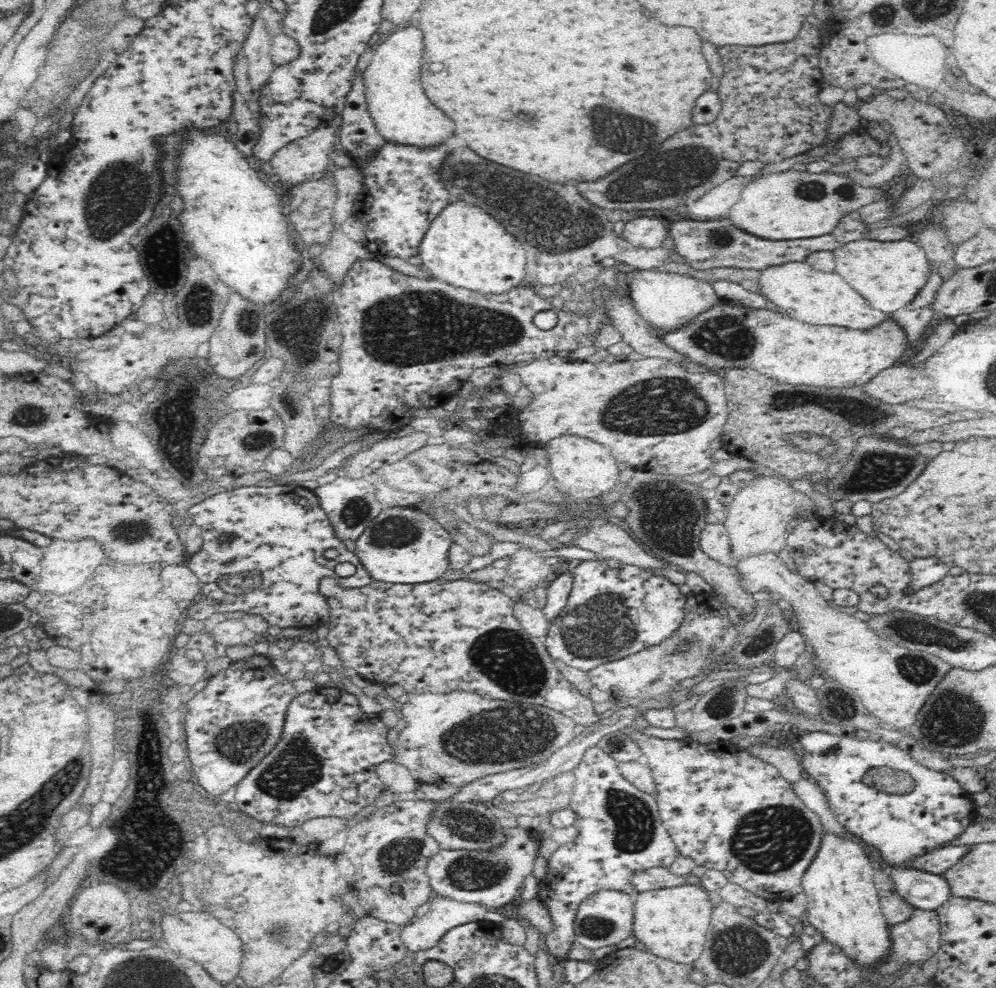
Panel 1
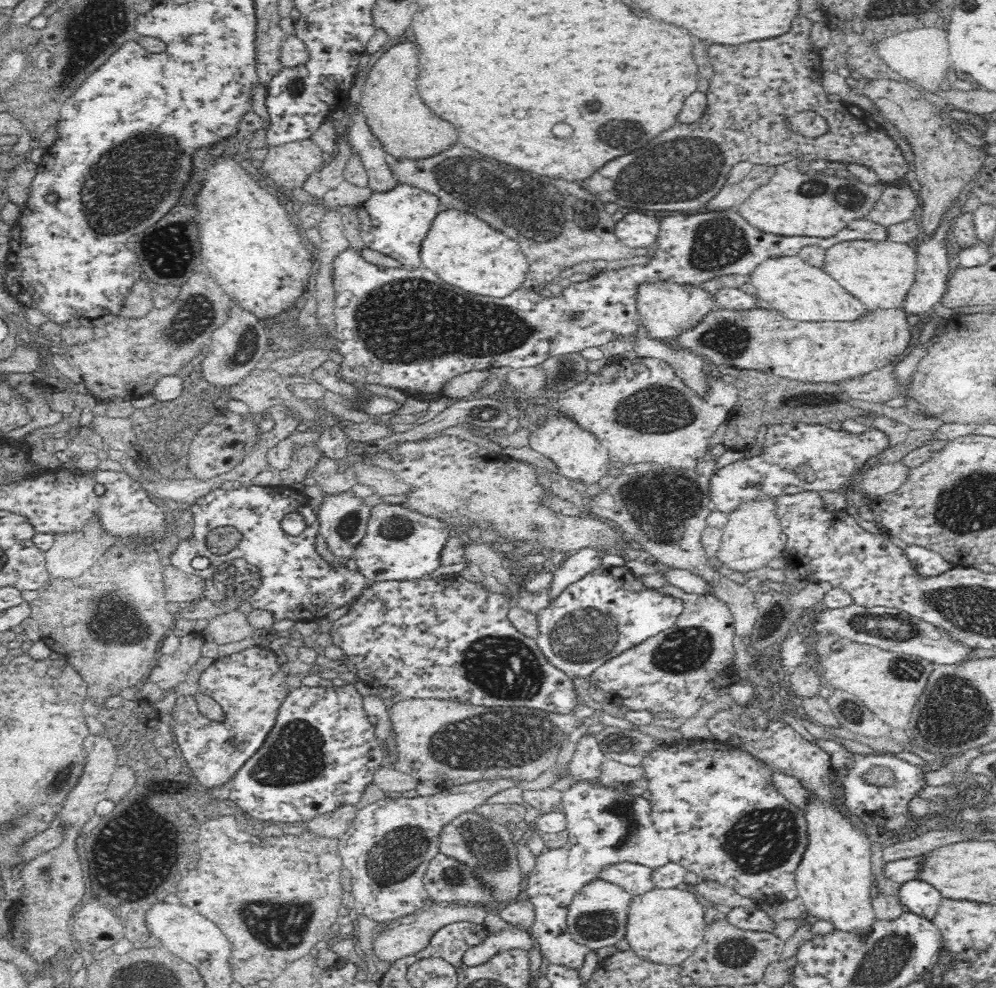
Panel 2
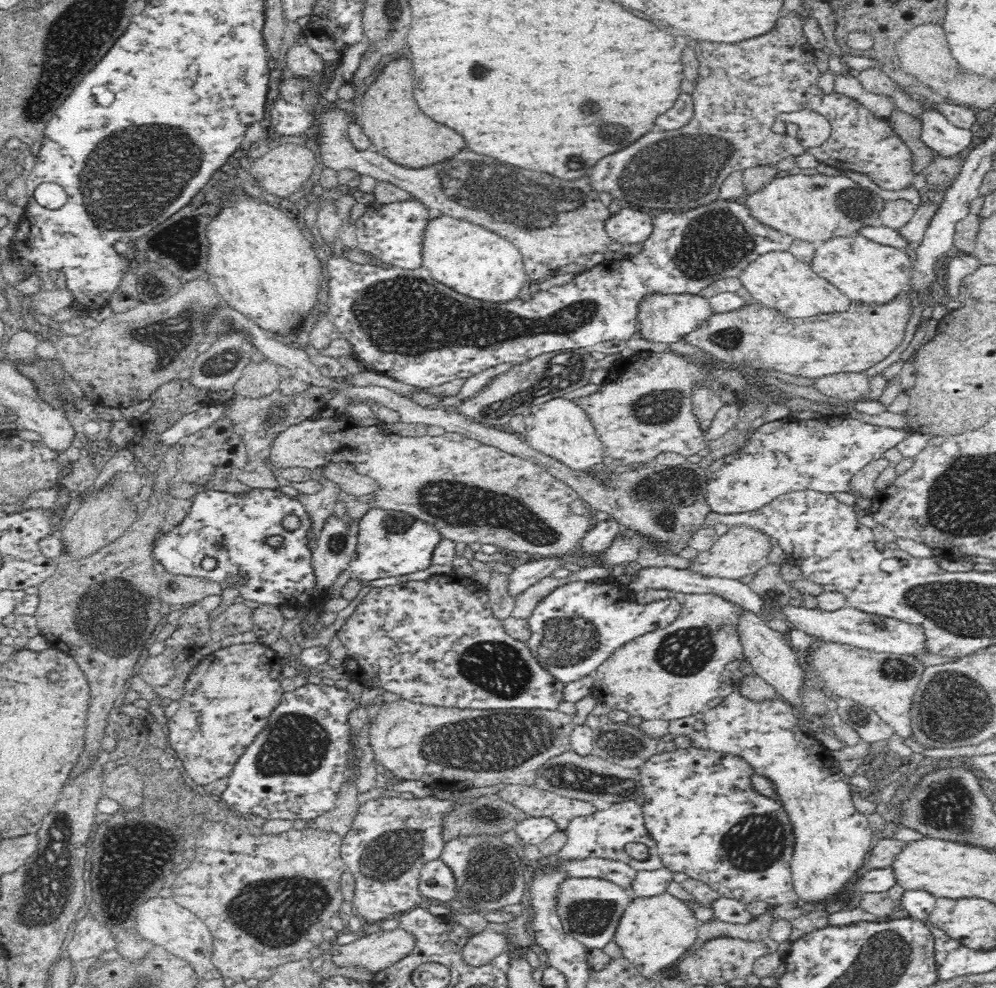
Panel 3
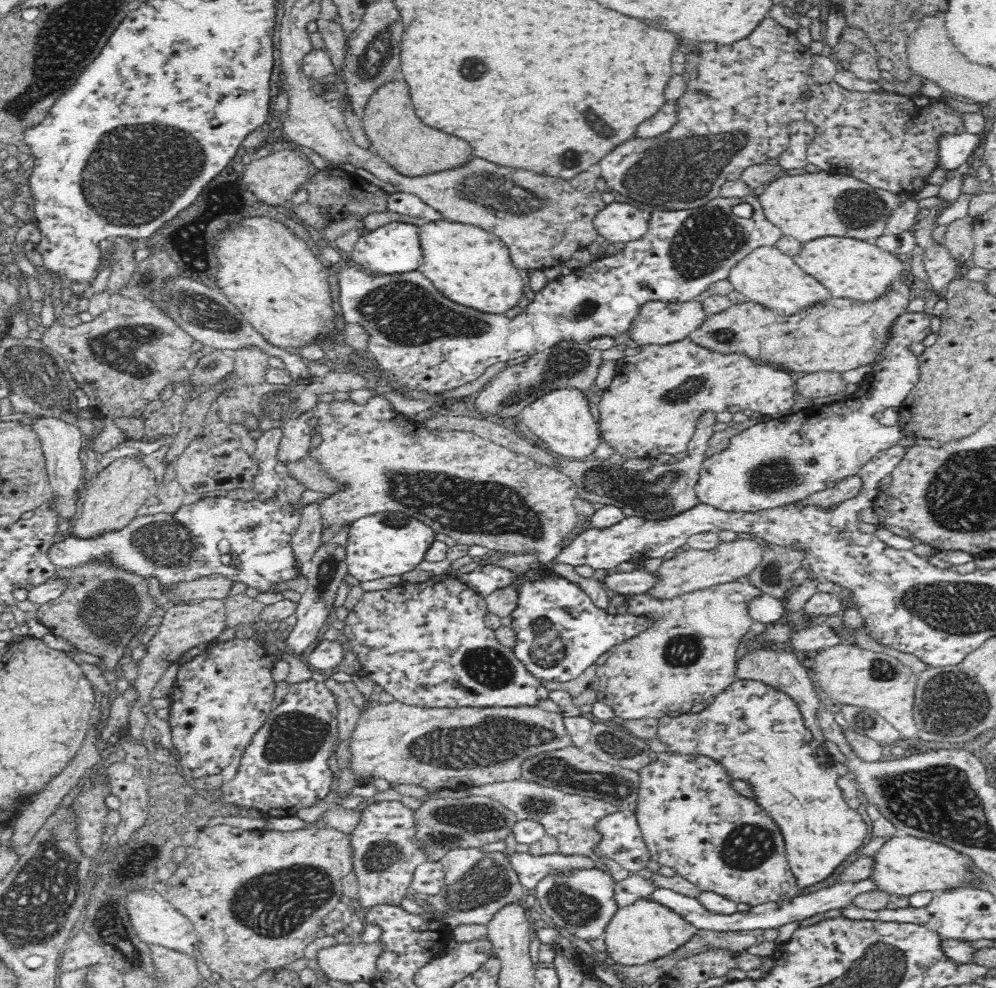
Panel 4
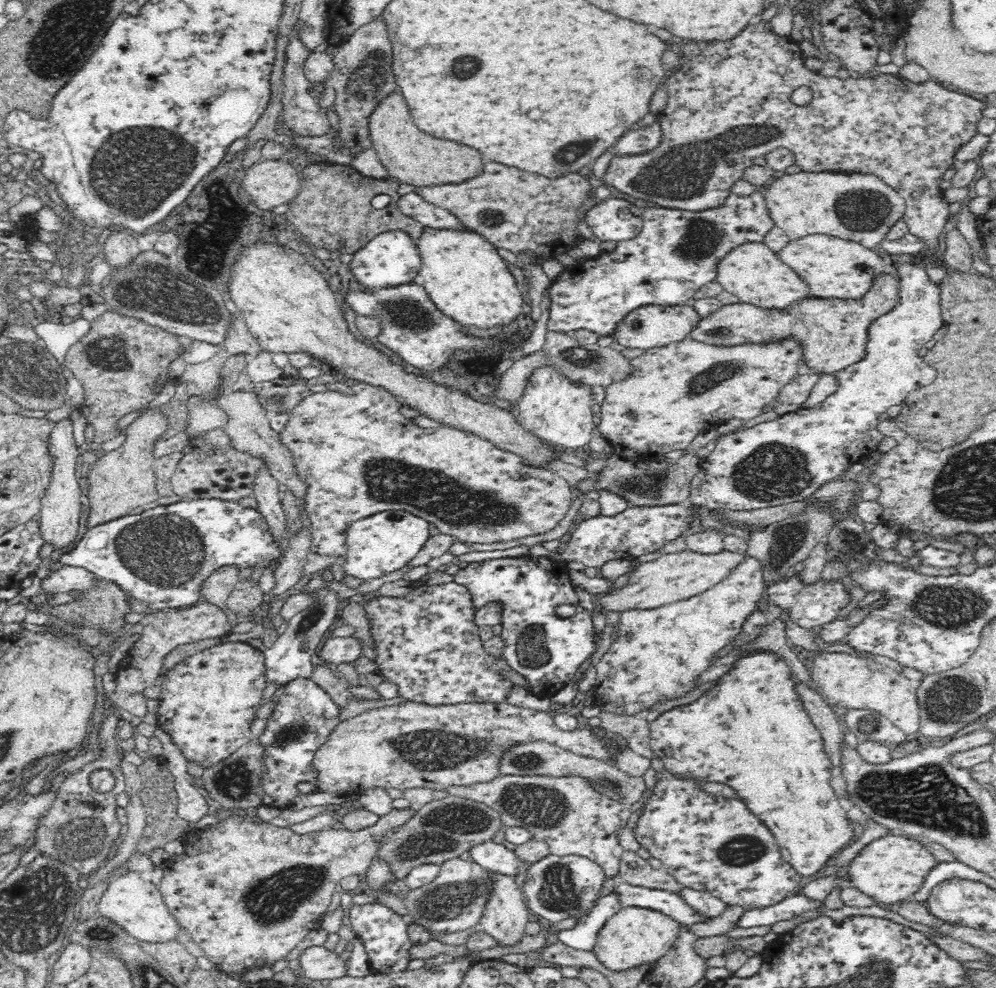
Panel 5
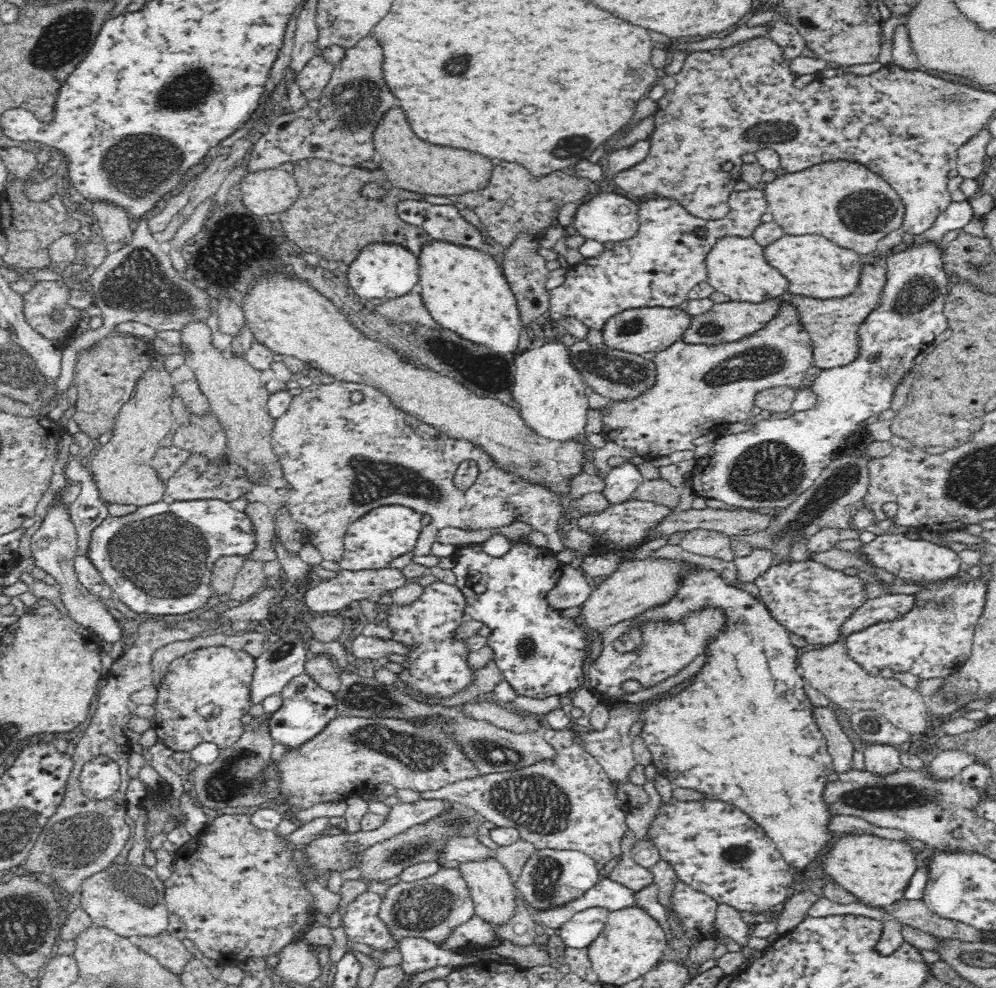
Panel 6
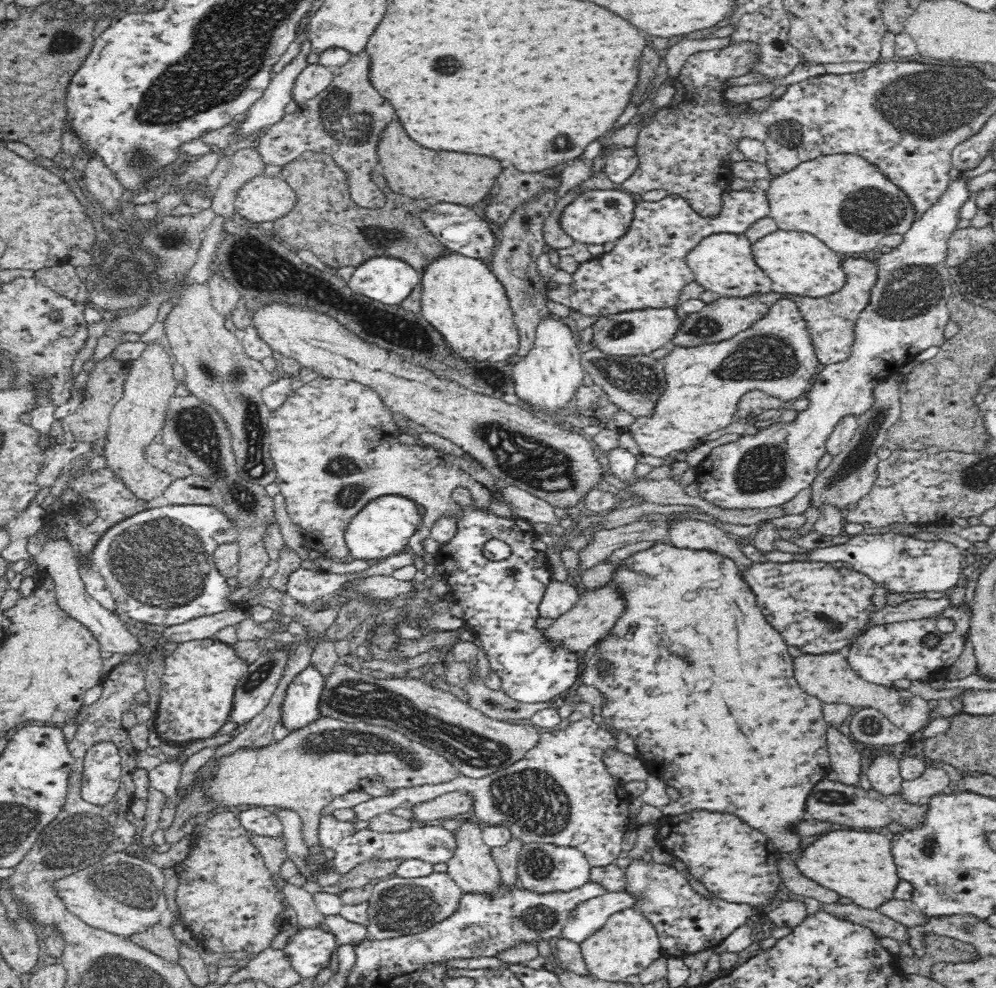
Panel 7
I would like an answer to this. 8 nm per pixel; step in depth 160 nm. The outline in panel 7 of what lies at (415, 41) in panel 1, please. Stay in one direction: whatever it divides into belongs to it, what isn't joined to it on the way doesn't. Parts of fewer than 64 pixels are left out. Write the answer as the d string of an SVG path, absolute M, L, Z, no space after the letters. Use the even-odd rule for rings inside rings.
M392 120L384 128L384 132L380 134L377 148L377 158L384 169L383 176L387 185L395 193L415 199L434 198L438 201L474 206L489 193L496 182L494 178L500 174L498 170L502 170L498 160L494 160L494 158L486 158L486 156L478 156L478 154L458 154L458 152L454 154L454 152L446 152L446 150L428 150L406 134L400 120Z

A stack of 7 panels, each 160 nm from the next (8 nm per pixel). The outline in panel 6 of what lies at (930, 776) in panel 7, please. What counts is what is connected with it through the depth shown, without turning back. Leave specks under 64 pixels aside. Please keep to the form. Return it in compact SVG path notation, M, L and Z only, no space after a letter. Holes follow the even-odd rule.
M942 749L936 752L937 755L928 762L932 777L938 779L956 777L966 766L977 760L976 752L956 749Z

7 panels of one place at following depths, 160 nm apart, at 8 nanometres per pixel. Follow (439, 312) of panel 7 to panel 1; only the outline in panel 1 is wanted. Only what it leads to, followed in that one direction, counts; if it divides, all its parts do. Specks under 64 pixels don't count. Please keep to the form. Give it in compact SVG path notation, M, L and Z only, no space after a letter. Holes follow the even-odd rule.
M456 199L446 205L440 214L430 223L424 239L419 247L419 256L422 266L428 268L428 276L440 276L448 284L460 286L476 292L492 292L502 294L516 287L524 278L524 266L526 266L527 252L522 244L504 224L474 203L462 199Z

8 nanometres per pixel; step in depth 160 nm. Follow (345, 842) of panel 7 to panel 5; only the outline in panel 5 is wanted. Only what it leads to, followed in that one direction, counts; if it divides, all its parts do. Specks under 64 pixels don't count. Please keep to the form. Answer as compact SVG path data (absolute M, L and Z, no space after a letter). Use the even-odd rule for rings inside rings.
M493 841L478 844L468 850L470 856L478 864L488 867L489 870L497 872L498 875L515 878L518 874L526 874L533 868L533 864L520 859L516 851L509 850L501 843Z

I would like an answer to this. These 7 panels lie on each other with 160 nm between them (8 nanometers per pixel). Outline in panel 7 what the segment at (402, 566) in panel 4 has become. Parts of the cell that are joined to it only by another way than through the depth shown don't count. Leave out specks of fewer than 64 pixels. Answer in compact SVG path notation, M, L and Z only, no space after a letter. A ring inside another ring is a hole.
M386 496L376 498L364 506L346 527L344 541L347 552L353 560L384 560L402 552L409 544L409 538L416 533L421 516L418 505L403 496Z

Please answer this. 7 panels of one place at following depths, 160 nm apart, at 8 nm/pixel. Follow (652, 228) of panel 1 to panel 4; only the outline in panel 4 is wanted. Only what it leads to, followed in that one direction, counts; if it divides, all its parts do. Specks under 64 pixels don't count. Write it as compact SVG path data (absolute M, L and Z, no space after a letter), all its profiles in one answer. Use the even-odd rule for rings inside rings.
M614 201L600 210L594 226L606 243L640 241L648 232L650 213L629 203Z

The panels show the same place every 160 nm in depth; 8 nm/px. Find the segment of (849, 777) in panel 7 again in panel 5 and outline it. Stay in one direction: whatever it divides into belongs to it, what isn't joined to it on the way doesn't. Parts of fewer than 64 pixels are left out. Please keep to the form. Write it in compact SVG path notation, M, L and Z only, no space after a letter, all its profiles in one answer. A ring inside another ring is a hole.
M795 676L793 684L795 684L795 690L801 698L811 722L822 736L823 747L830 762L834 767L843 767L840 743L844 741L845 730L838 722L834 711L830 709L830 703L821 695L819 690Z

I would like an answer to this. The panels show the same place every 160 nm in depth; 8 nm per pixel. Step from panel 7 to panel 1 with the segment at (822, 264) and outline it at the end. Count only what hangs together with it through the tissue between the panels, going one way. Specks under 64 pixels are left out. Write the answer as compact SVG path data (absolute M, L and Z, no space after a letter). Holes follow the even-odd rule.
M913 236L902 241L879 242L871 239L854 240L845 243L841 248L834 251L836 256L836 273L842 274L846 279L874 308L884 310L884 312L896 312L910 304L918 296L918 292L926 286L926 282L932 276L930 261L926 252L916 243Z

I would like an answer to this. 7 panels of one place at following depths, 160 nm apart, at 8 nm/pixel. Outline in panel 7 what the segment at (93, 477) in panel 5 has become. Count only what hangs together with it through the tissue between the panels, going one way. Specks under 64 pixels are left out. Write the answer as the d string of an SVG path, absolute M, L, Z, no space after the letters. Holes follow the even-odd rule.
M157 341L149 342L142 356L133 360L125 382L124 397L112 409L103 444L105 468L115 478L119 478L136 498L145 502L162 496L173 481L168 472L152 466L145 457L146 448L159 440L166 422L169 403L175 396L177 381L173 377L172 365L164 346Z

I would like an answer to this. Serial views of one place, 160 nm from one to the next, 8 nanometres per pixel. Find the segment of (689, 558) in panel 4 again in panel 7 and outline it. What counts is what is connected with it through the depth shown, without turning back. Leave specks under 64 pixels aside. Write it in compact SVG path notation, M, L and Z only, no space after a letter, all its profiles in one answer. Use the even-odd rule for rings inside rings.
M608 582L596 590L583 592L576 606L554 620L553 624L545 630L546 637L565 642L565 646L571 648L573 652L586 651L598 644L606 633L617 626L618 620L628 608L629 602L623 596L623 588L617 582Z

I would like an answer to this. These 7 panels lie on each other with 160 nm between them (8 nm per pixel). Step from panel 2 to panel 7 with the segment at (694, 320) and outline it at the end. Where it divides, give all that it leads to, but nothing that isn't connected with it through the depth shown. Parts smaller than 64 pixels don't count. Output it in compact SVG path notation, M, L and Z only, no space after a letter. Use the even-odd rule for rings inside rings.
M675 308L642 309L602 316L593 324L593 345L616 356L650 355L654 350L669 346L680 329Z

